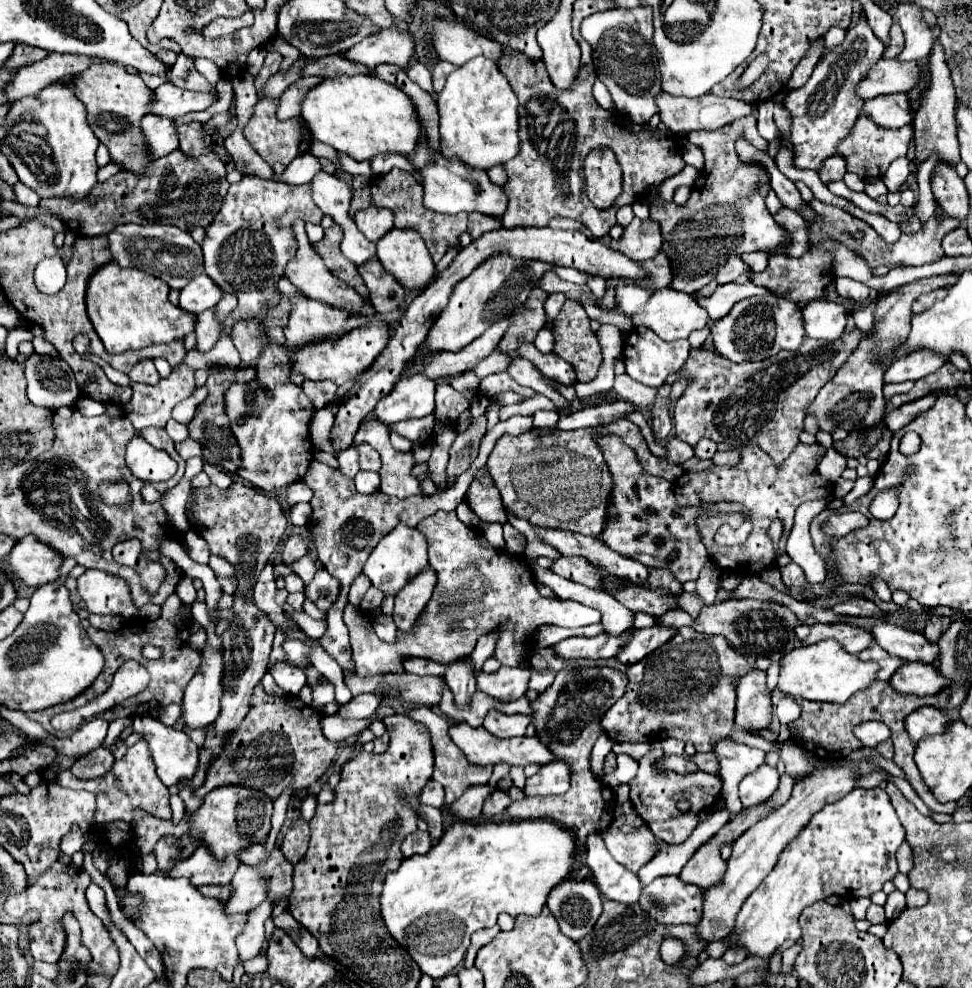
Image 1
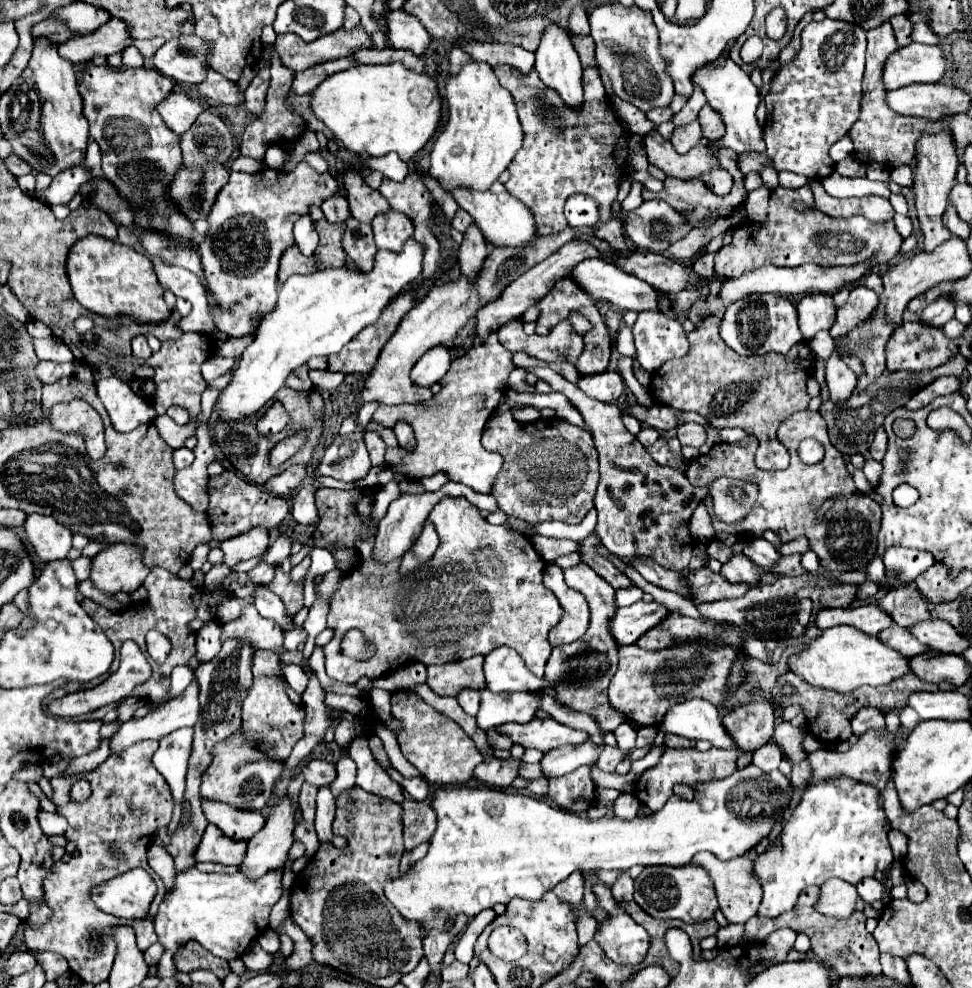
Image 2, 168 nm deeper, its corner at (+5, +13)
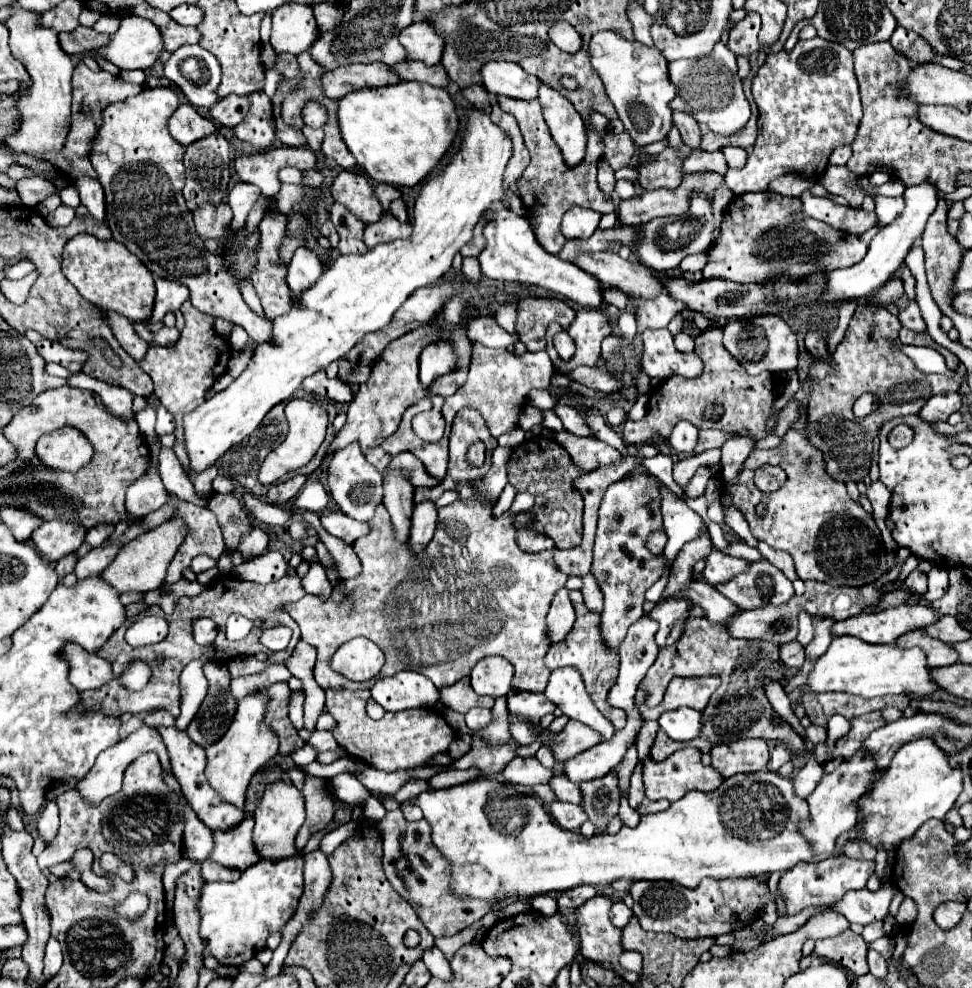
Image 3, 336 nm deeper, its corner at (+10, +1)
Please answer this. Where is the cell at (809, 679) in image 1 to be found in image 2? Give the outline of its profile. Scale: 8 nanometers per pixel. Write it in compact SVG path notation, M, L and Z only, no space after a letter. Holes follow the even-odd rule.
M852 626L826 628L818 638L810 640L802 652L788 658L788 668L790 672L802 676L808 684L828 688L840 694L852 692L860 686L888 684L910 670L908 658L884 646L876 636L862 634L860 630L854 630Z

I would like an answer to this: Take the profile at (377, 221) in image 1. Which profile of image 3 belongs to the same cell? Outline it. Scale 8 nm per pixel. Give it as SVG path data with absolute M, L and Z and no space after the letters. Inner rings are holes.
M343 170L335 178L335 182L331 186L331 194L337 202L343 202L365 224L377 222L383 214L381 202L375 196L373 186L369 184L369 178L363 172Z

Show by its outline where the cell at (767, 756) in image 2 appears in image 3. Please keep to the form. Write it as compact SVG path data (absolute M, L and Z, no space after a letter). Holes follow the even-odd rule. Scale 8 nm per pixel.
M777 744L775 748L773 748L773 752L771 752L771 770L779 770L787 760L791 760L793 758L793 754L787 750L787 746L785 744Z

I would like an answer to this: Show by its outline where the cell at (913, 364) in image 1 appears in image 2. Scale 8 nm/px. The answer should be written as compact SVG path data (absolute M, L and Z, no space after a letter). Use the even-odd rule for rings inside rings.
M942 294L936 302L932 302L930 306L926 306L916 316L920 318L920 322L928 322L928 326L944 326L948 320L954 318L954 306L956 304Z

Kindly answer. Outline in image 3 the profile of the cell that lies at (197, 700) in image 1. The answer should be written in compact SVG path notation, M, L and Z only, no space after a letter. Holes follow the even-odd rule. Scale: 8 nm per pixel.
M141 726L141 728L139 728L137 732L133 732L129 738L121 740L119 744L111 746L111 748L109 748L109 750L105 750L103 754L99 754L99 758L97 758L95 766L89 770L89 774L87 774L85 778L81 778L81 780L77 782L75 790L81 794L81 798L83 798L85 802L89 802L89 806L95 806L95 804L103 802L107 796L113 796L113 794L117 794L117 792L121 790L123 772L127 770L127 766L129 766L129 764L131 764L137 756L141 756L143 752L149 752L149 750L157 752L157 754L159 754L159 758L161 758L161 766L163 766L169 774L173 774L173 772L171 772L171 764L169 764L167 750L165 750L163 746L165 746L165 744L163 744L161 736L159 736L159 734L157 734L151 726Z

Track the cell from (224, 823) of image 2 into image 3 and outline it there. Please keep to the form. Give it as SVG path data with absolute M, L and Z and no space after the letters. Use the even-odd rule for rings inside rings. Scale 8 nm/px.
M157 726L159 734L163 736L163 742L165 742L165 748L167 748L167 754L171 758L171 766L173 766L173 772L181 784L181 790L183 790L183 796L187 798L189 806L195 810L195 814L199 816L199 820L209 826L213 832L217 830L231 830L233 826L237 826L245 814L243 810L239 810L237 806L231 806L229 802L223 802L223 798L219 798L219 794L215 794L215 790L211 790L203 770L205 770L205 764L207 764L207 756L205 756L205 750L201 746L197 746L195 742L191 742L191 738L187 738L187 732L185 730L179 730L175 726Z

